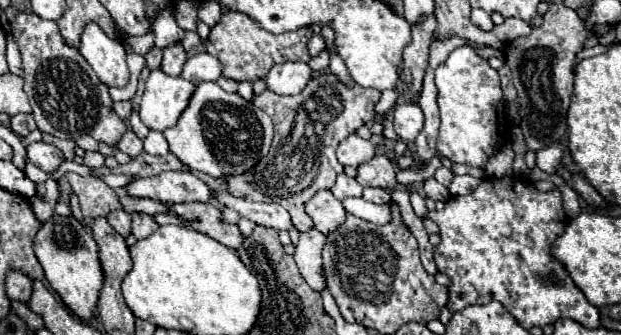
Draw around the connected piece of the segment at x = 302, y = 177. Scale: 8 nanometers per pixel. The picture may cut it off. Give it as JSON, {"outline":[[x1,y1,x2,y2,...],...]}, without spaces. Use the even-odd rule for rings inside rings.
{"outline":[[323,71,321,79,315,73,307,87,295,97,277,95,269,89,255,95,253,103,273,119,275,137,269,155,253,169,225,179,227,191,251,201,279,203,289,211,291,221,299,231,311,229,313,221,305,213,305,201,319,189,331,189,335,177,343,173,343,165,337,161,335,149,349,133,355,133,361,125,375,119,375,105,379,97,381,91,377,89,365,89,361,85,347,87,331,71],[299,125,303,125,303,131,295,129]]}

